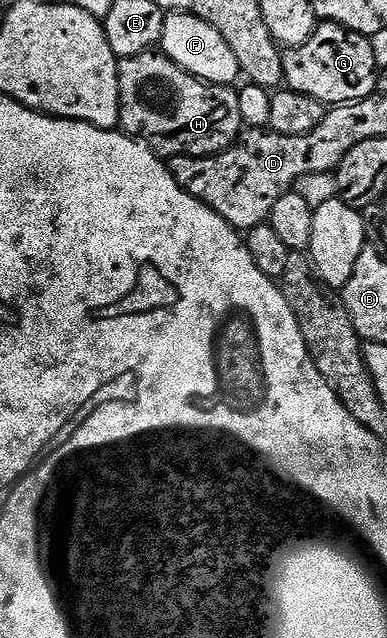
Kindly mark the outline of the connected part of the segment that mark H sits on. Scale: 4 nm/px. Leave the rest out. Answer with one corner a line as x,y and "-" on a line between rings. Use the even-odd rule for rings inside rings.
160,51
120,58
117,63
117,74
119,75
120,132
148,145
162,158
211,157
215,153
230,149
243,132
236,88
200,81
187,71
183,71
170,57

